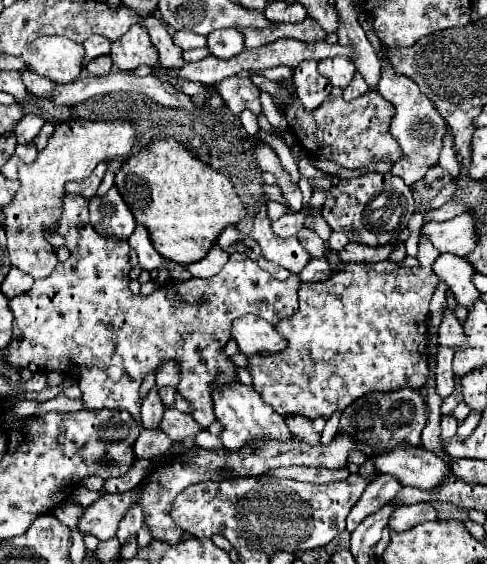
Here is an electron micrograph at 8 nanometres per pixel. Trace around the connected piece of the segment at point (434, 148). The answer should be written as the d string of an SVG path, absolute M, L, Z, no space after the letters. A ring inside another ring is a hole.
M389 67L383 69L383 73L381 73L379 95L395 107L389 133L399 143L401 153L403 153L403 157L397 159L393 163L393 167L389 169L389 175L397 175L407 185L411 185L411 183L419 181L425 175L425 171L429 171L431 167L437 165L439 153L441 153L441 147L443 147L443 137L447 133L445 119L437 113L437 109L433 107L429 97L419 91L419 87L413 79L405 77L405 75L397 75L397 73L389 71ZM415 129L419 129L419 131L415 131Z

